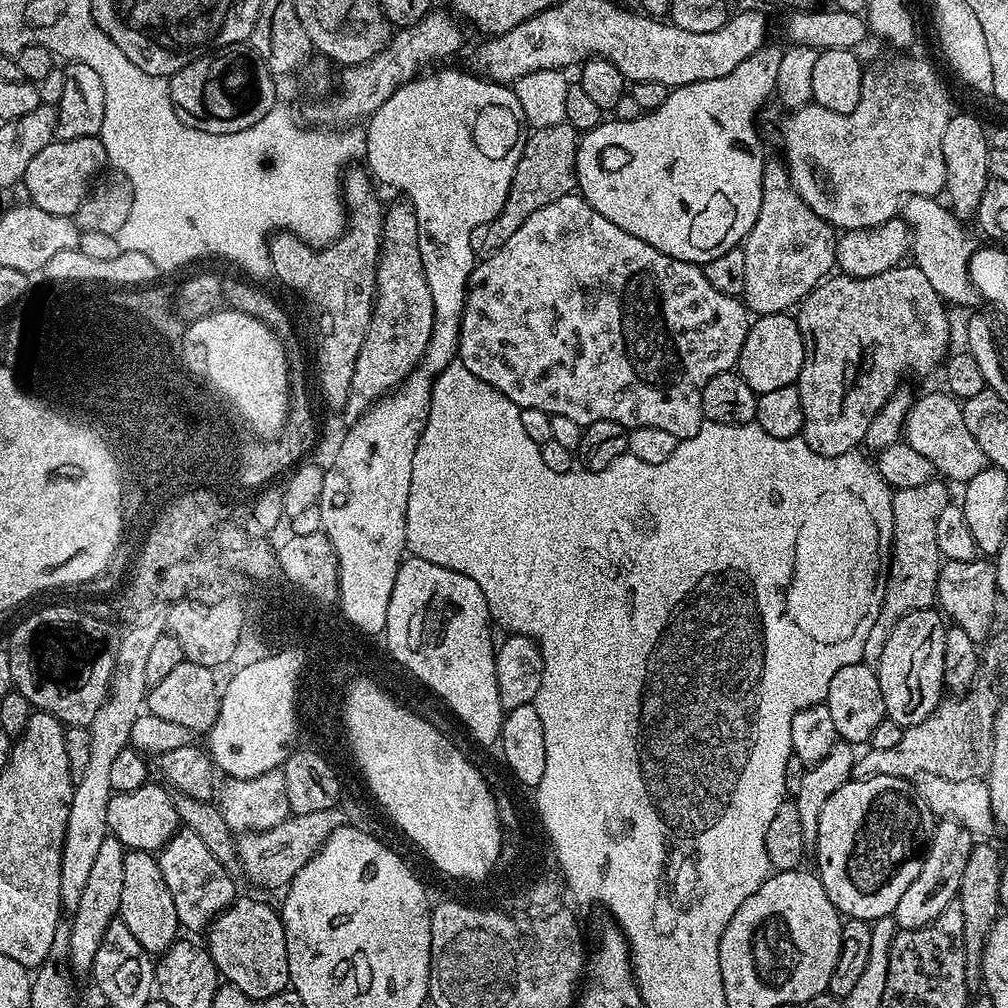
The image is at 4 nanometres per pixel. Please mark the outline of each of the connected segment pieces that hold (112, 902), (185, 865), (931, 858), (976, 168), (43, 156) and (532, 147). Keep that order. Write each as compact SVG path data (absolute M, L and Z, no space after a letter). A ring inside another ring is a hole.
M109 834L102 842L98 855L94 858L86 886L82 890L82 899L71 913L72 929L66 932L68 937L68 966L77 977L87 977L92 971L94 954L98 954L98 946L102 946L102 938L108 932L112 920L120 915L122 902L122 881L124 880L126 849L117 836Z
M181 827L171 833L168 843L159 849L158 859L162 878L166 878L166 886L170 886L170 898L174 898L174 910L178 910L181 929L203 933L237 899L233 873L224 868L222 862L210 854L210 850L206 850L194 830Z
M940 820L937 823L932 831L932 840L928 843L928 855L924 858L922 870L918 878L910 882L906 894L902 894L902 899L898 901L894 913L897 929L924 928L957 899L962 872L966 868L973 845L974 837L966 830L966 826L953 820Z
M953 113L950 122L946 124L946 132L942 138L942 154L943 161L946 164L946 184L945 195L949 196L948 201L951 211L955 212L957 217L966 220L973 217L976 213L977 206L982 200L983 191L988 185L991 177L989 170L989 154L991 152L990 138L987 129L983 128L981 122L970 114Z
M99 136L73 140L55 139L38 150L38 154L34 154L30 166L26 166L22 188L28 191L27 199L36 207L46 210L46 214L75 217L78 206L88 195L97 177L105 171L104 164L108 163L109 158Z
M566 122L535 129L525 139L522 158L518 158L506 202L483 229L485 253L497 252L502 242L506 242L506 238L510 238L510 234L514 234L514 230L518 230L518 226L522 226L522 222L534 214L534 210L542 210L542 206L550 206L550 202L558 202L558 198L577 191L576 151L579 145L576 129Z

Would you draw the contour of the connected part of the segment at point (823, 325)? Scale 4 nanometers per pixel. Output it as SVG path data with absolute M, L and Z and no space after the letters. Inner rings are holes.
M915 266L906 267L894 267L884 273L874 274L873 277L854 277L845 274L829 275L809 296L805 296L798 305L795 317L804 343L804 361L802 362L800 377L796 379L795 386L798 390L798 398L802 398L802 418L804 419L802 439L808 443L810 450L814 450L818 454L823 456L845 456L848 452L859 449L866 430L874 422L884 403L901 387L900 379L903 376L910 375L911 372L916 376L924 376L927 372L934 371L935 368L937 371L949 355L948 339L952 336L952 324L948 321L949 309L934 290L934 286L930 286L930 278L926 278L926 274L922 274L920 268Z

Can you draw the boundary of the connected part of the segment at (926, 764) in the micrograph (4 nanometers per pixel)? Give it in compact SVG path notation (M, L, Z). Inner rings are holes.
M977 686L955 698L941 699L940 705L922 722L905 728L902 738L891 750L868 750L857 759L853 777L869 780L875 776L893 776L908 780L925 776L941 776L955 780L984 780L990 770L990 750L994 738L994 718L998 707L996 692L992 688Z

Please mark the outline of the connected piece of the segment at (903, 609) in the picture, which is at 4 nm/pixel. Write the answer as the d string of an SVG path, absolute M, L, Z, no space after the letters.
M933 478L922 486L897 488L893 491L894 530L890 556L894 562L887 565L888 584L886 580L882 588L879 619L884 620L884 624L873 623L872 628L866 633L862 641L865 661L879 661L882 650L886 646L886 638L890 638L892 628L907 612L919 608L931 608L937 603L936 587L942 557L934 533L938 526L938 514L942 514L942 510L946 510L946 506L950 503L947 487L949 488L947 483Z

